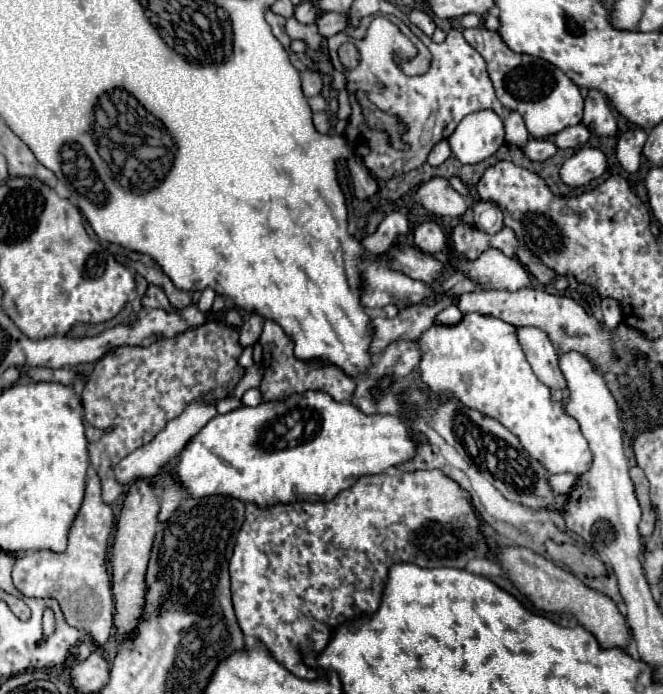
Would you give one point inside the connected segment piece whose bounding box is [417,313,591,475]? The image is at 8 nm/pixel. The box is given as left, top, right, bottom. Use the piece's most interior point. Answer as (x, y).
(479, 361)

